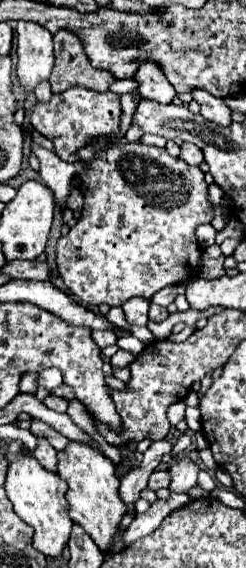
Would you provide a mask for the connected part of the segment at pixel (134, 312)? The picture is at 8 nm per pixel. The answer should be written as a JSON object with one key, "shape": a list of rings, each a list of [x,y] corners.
{"shape":[[[132,297],[122,305],[126,313],[126,321],[130,325],[148,325],[148,307],[150,307],[150,301],[142,297]]]}

